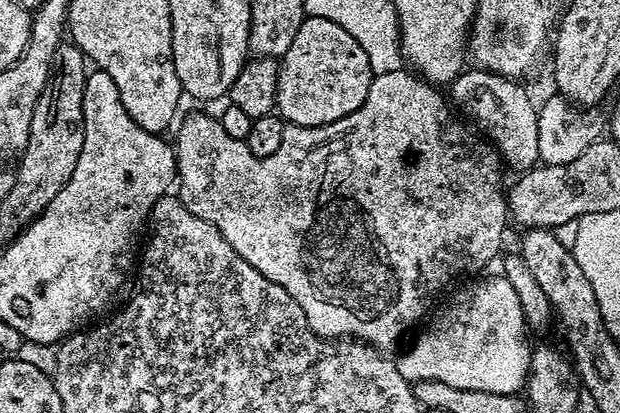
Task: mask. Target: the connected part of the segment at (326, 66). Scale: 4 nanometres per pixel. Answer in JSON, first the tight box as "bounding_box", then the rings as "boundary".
{"bounding_box":[275,17,372,125],"boundary":[[[304,17],[301,28],[297,28],[297,37],[289,44],[289,52],[279,62],[275,110],[284,122],[293,125],[333,124],[365,104],[372,77],[369,56],[365,56],[361,44],[341,24]]]}

